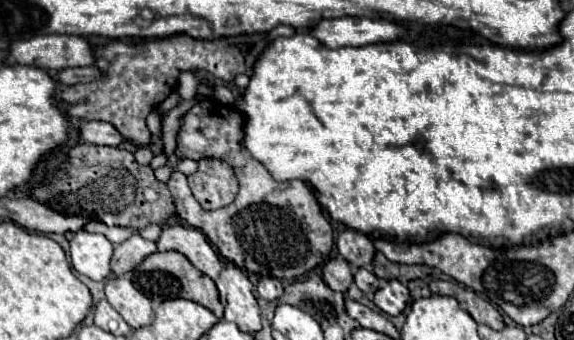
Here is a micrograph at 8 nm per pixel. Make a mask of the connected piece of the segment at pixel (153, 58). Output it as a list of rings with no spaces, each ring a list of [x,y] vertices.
[[[278,25],[268,33],[222,37],[214,41],[202,41],[182,33],[164,39],[148,39],[142,43],[142,47],[114,41],[108,43],[106,47],[94,47],[96,65],[100,67],[102,77],[92,83],[74,85],[72,95],[60,91],[60,99],[72,103],[68,111],[70,117],[82,117],[88,121],[98,119],[112,123],[128,141],[148,145],[150,131],[146,127],[146,117],[176,89],[178,75],[182,71],[204,69],[222,81],[232,81],[240,73],[252,77],[254,63],[258,61],[264,47],[268,47],[280,35],[294,35],[294,33],[296,33],[294,27]]]

